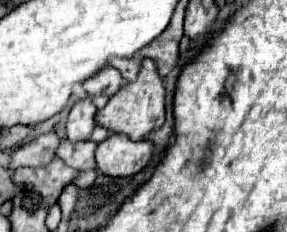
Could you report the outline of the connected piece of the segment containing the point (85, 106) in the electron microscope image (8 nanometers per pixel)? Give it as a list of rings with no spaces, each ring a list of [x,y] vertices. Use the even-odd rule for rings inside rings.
[[[90,98],[80,100],[78,104],[72,106],[68,120],[66,120],[66,130],[68,130],[68,140],[70,142],[86,142],[96,126],[94,122],[94,114],[96,114],[96,106],[92,104]]]

